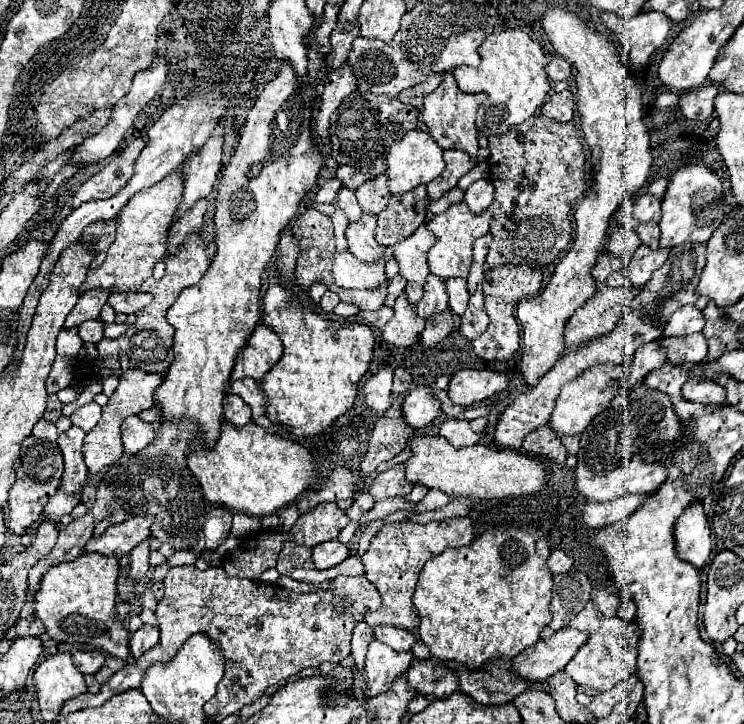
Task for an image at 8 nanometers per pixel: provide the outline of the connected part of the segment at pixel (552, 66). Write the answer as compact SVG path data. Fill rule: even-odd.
M554 57L550 63L548 63L548 67L546 67L546 75L548 75L548 79L550 81L562 81L562 79L568 79L570 77L570 73L572 73L572 67L570 67L570 63L566 61L566 59L562 59L562 57Z

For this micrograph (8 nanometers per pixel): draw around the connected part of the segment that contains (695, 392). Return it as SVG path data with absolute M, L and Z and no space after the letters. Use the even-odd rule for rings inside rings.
M684 383L682 395L688 401L716 405L716 407L724 405L724 399L726 399L726 391L722 391L718 383Z

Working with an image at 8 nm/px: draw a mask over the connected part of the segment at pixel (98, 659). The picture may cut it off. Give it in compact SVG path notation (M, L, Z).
M78 651L78 653L72 653L72 661L82 675L94 675L104 663L104 655L98 651L86 651L86 653Z

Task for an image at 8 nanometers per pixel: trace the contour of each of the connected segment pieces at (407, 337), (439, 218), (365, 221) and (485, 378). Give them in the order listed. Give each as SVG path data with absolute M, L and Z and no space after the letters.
M402 293L394 303L394 317L382 331L384 341L396 347L410 347L420 339L422 331L424 319L418 319L418 315L414 315L414 305L408 303L406 295Z
M456 203L448 211L436 215L432 221L426 223L426 227L434 233L436 243L428 251L428 265L432 269L432 275L440 279L450 277L466 277L472 263L472 243L474 239L482 237L490 229L490 213L484 211L482 215L474 215L466 203Z
M362 213L362 217L356 223L350 223L346 229L348 251L356 259L368 265L378 261L386 263L392 257L388 247L378 245L378 241L374 239L374 233L376 233L376 215L366 215L366 213Z
M460 369L452 375L448 397L456 405L472 405L506 389L508 377L490 369Z

